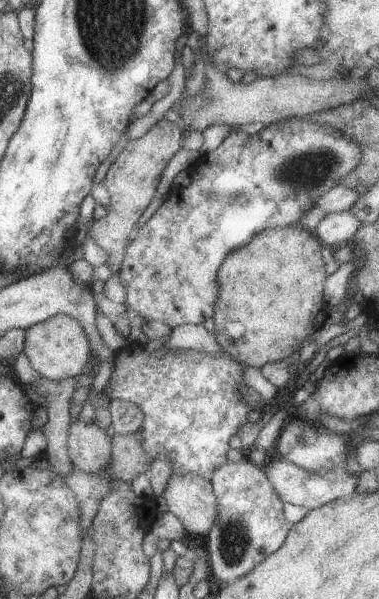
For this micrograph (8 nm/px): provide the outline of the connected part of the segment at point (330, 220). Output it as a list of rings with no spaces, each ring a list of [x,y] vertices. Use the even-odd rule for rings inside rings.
[[[333,212],[318,225],[315,234],[325,243],[334,249],[342,245],[350,245],[355,233],[363,225],[353,212]]]

